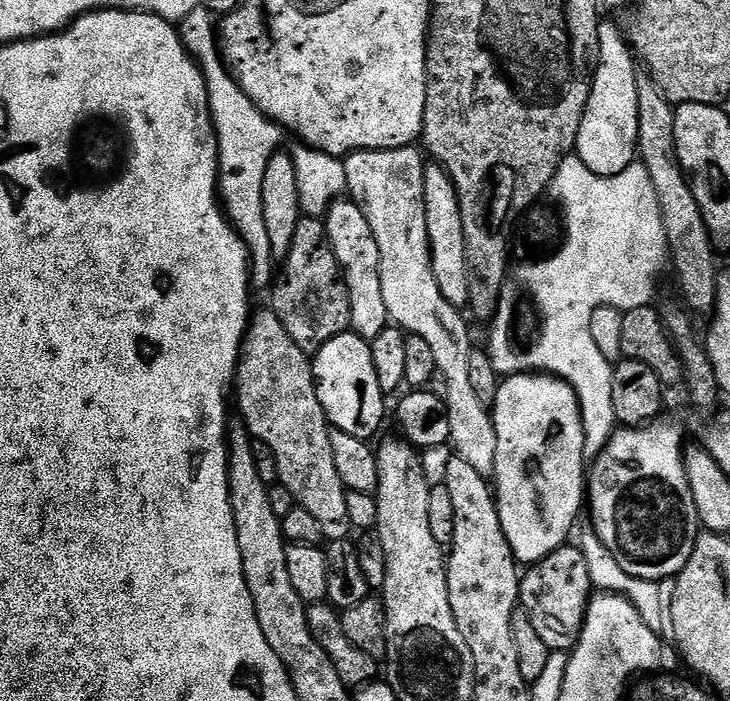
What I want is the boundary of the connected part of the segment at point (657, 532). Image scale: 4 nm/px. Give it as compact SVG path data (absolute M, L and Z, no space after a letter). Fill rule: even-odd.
M652 422L647 426L639 428L617 427L612 437L608 439L608 444L604 447L600 455L595 459L596 470L594 472L594 480L590 482L590 504L592 500L592 524L591 527L598 534L598 538L606 546L606 550L610 550L610 554L614 554L614 558L618 558L618 566L622 566L622 570L626 570L626 574L634 574L634 578L642 578L643 580L662 581L675 577L686 566L686 562L690 562L690 558L696 549L696 543L702 531L700 523L700 515L698 514L698 506L694 506L694 494L690 490L690 482L686 478L686 466L684 465L684 454L686 451L686 443L684 444L684 432L676 424L660 424L661 422Z

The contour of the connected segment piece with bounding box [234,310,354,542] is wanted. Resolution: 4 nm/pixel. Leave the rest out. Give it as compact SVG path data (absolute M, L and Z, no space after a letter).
M264 310L251 317L248 332L244 335L244 347L236 370L234 396L240 399L240 417L249 433L259 443L267 446L278 462L279 483L294 494L297 505L310 514L322 526L325 541L346 540L353 535L350 514L346 514L346 498L348 492L342 478L338 478L338 470L334 466L334 450L330 450L330 425L328 416L322 410L322 402L318 402L316 379L312 373L312 360L309 353L303 352L286 334L286 326L270 311Z

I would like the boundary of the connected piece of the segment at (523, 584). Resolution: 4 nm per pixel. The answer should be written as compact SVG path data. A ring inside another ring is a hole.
M563 546L548 557L542 558L536 564L531 565L520 578L520 602L519 607L530 618L534 630L538 630L538 638L546 642L546 646L552 652L571 653L580 640L584 629L584 619L588 613L588 601L594 595L592 579L590 578L590 566L586 564L586 558L579 546Z

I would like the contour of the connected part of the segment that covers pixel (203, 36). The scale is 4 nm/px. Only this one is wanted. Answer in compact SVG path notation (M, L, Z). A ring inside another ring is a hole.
M201 6L179 21L178 31L189 56L200 66L207 83L208 112L211 114L217 143L218 192L229 223L240 233L250 255L250 280L253 287L265 290L274 280L274 261L270 238L266 235L266 218L262 206L262 178L266 166L281 147L279 124L256 109L254 102L237 86L225 67L218 47L218 24L213 13Z

